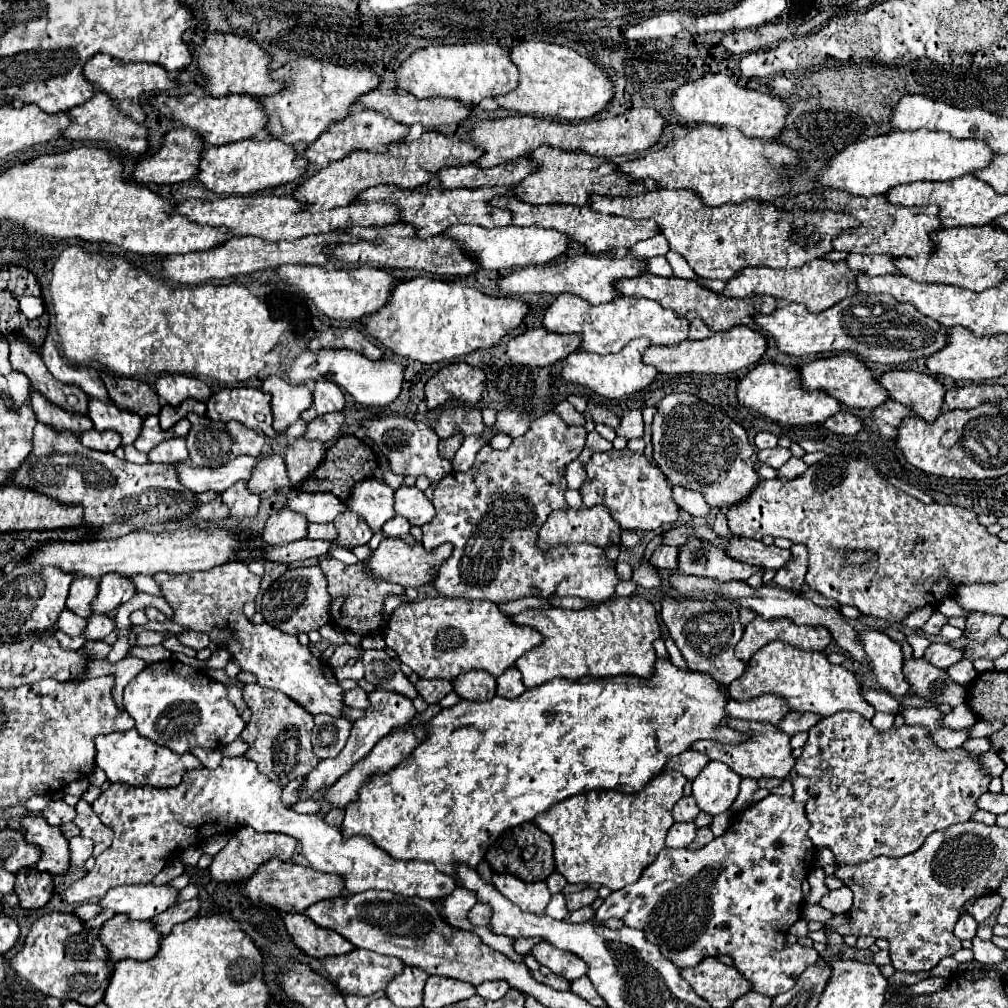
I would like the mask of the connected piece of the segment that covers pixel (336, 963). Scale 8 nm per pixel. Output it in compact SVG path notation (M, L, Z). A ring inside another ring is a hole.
M353 949L345 955L333 955L333 957L323 957L319 959L321 967L327 971L331 981L335 981L337 989L347 995L373 995L379 989L385 989L389 981L403 973L405 963L397 957L387 957L387 955L377 955L367 949Z

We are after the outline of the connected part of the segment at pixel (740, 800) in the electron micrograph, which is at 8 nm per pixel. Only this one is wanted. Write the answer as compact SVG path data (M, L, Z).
M743 779L741 781L741 791L739 791L739 797L735 799L735 805L731 807L731 811L743 811L745 807L749 807L751 803L757 803L761 799L765 799L769 795L767 789L761 789L757 779Z

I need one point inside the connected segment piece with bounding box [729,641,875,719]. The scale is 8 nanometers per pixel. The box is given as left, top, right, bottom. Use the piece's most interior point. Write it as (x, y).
(806, 680)

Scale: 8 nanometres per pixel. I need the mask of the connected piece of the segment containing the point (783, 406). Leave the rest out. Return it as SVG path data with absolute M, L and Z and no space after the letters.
M761 363L755 369L747 371L747 375L737 381L735 391L737 391L737 399L743 407L753 409L783 425L823 423L829 417L833 417L835 413L839 413L839 409L841 409L841 403L837 399L829 397L827 393L801 389L797 369L787 369L787 367L775 365L775 363Z

